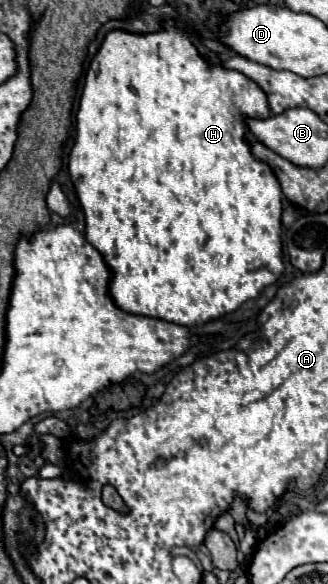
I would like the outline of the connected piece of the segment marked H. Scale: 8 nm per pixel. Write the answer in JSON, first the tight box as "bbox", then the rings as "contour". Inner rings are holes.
{"bbox":[69,22,285,328],"contour":[[[173,22],[165,24],[163,32],[155,34],[125,34],[121,30],[113,30],[107,34],[101,44],[97,56],[93,58],[85,88],[77,112],[77,140],[69,156],[69,174],[75,186],[77,200],[85,214],[85,238],[99,250],[107,268],[111,270],[109,292],[115,304],[123,312],[141,314],[149,318],[159,318],[165,322],[173,322],[187,328],[197,328],[207,322],[219,320],[227,314],[233,314],[245,300],[255,298],[265,286],[273,284],[281,272],[285,270],[281,258],[281,188],[279,180],[271,172],[271,168],[257,160],[251,154],[251,148],[245,140],[247,124],[243,122],[247,116],[267,118],[271,112],[267,108],[265,92],[247,76],[235,70],[221,68],[219,64],[207,62],[193,42],[195,36],[183,34],[173,26]]]}

